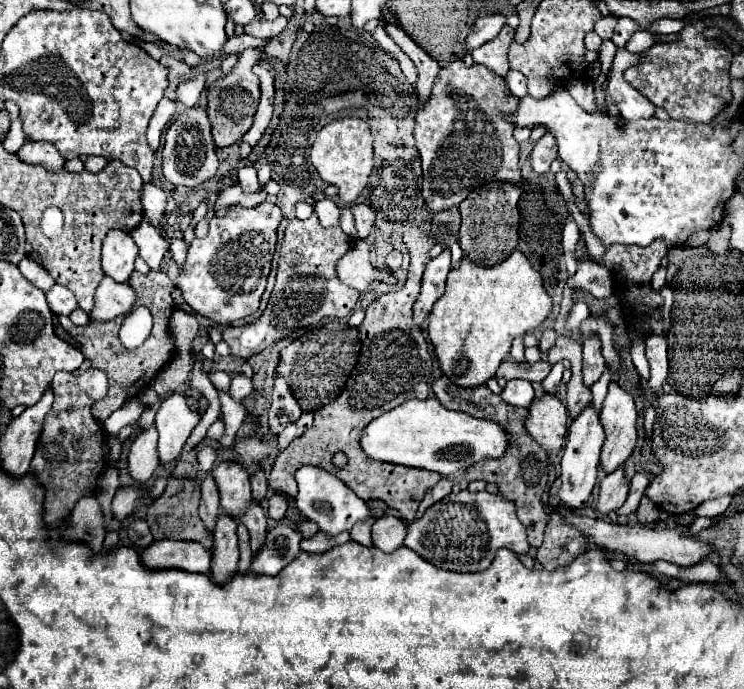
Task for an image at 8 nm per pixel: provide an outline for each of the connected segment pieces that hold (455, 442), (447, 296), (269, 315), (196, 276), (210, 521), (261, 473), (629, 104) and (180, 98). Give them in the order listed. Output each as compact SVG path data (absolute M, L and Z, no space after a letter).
M436 398L406 400L398 408L374 418L360 438L362 452L378 462L390 462L412 468L426 468L442 476L450 476L482 458L498 458L508 446L506 432L490 420L448 410Z
M514 250L506 260L498 262L496 266L480 266L472 262L468 256L464 256L458 262L458 266L450 270L446 292L434 304L428 318L430 320L428 334L436 348L442 372L448 378L452 378L452 382L458 386L470 388L484 384L494 376L494 370L498 370L498 366L502 364L504 356L512 346L512 340L538 328L548 318L550 310L552 310L552 298L544 288L544 276L536 268L532 268L530 260L520 250Z
M312 214L308 220L292 218L284 230L280 248L278 274L274 294L264 314L252 324L228 326L222 336L230 344L230 354L250 358L268 346L292 336L296 330L316 326L324 318L346 318L354 310L360 292L344 286L336 278L336 262L352 246L352 240L340 228L322 228L318 216Z
M268 202L254 208L238 208L222 218L212 218L208 234L192 242L186 268L176 282L186 304L196 314L220 324L232 324L234 320L254 314L266 288L280 222L280 208Z
M206 474L202 480L202 498L200 498L200 518L206 524L208 530L214 528L214 522L220 514L220 496L218 496L218 488L216 482L212 478L212 474Z
M258 470L256 474L252 474L252 498L254 500L262 500L268 492L268 482L266 482L266 470Z
M616 48L612 66L606 74L604 92L624 118L650 118L654 114L654 104L624 80L624 70L634 62L638 62L638 54L630 54L626 48Z
M196 70L196 78L194 80L182 82L178 86L176 102L182 102L184 106L194 106L198 102L198 98L200 98L200 92L204 90L204 82L206 82L206 74Z

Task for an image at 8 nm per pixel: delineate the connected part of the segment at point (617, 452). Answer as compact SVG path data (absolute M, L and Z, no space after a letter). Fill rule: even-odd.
M610 382L608 396L600 412L606 434L600 464L608 474L622 466L624 460L632 454L638 438L636 418L638 412L632 394L626 392L618 382Z

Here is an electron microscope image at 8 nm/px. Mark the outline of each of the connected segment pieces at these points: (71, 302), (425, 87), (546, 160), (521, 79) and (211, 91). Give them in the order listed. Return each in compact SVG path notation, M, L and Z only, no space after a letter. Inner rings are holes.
M58 284L50 292L46 292L46 300L48 300L48 306L54 314L66 314L68 316L72 310L78 308L76 296Z
M380 20L380 26L386 30L386 34L400 46L402 52L408 54L408 58L414 62L418 74L420 74L420 80L416 84L416 90L418 90L418 98L420 100L426 100L430 96L430 90L432 90L432 82L440 70L438 62L434 62L434 58L424 52L396 22L388 22L388 20Z
M544 134L544 136L536 142L534 152L532 152L532 168L534 168L534 172L538 172L538 174L548 172L552 160L554 160L556 156L558 156L556 138L554 138L552 134Z
M510 70L506 74L506 84L508 84L508 90L516 96L516 98L522 98L526 94L526 76L522 72L516 72L516 70Z
M254 48L244 50L240 54L238 64L232 68L232 72L218 78L208 88L208 118L212 122L214 142L220 148L226 148L230 144L240 142L242 136L252 126L252 116L256 114L256 106L258 106L258 100L260 100L258 78L252 74L252 66L258 62L258 58L260 58L260 50L254 50Z

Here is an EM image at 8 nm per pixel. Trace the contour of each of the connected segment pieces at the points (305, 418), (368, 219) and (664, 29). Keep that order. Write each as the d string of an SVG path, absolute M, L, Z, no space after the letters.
M304 412L296 422L290 422L276 438L276 450L282 452L294 438L302 436L308 428L310 428L310 422L312 422L312 412Z
M352 204L350 210L352 210L352 216L354 216L358 238L360 240L368 238L370 232L372 232L372 226L374 226L374 212L372 212L372 208L368 204Z
M663 18L654 21L645 31L657 34L673 34L684 28L684 19Z

